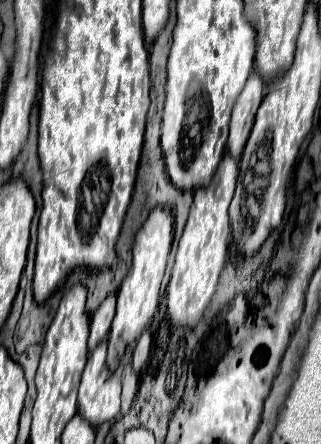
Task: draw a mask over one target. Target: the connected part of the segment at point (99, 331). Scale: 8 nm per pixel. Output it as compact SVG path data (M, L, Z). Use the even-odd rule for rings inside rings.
M110 294L98 306L98 310L92 314L92 320L90 320L90 340L88 340L88 348L90 350L94 350L100 340L108 338L110 324L114 320L114 312L116 312L116 296Z

